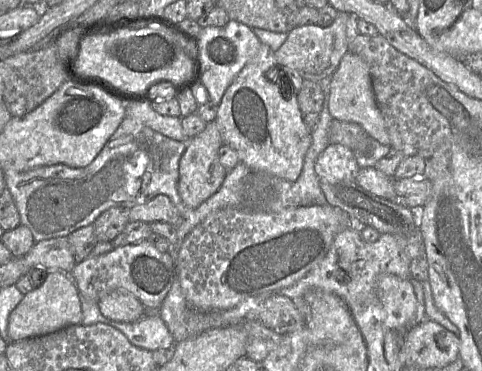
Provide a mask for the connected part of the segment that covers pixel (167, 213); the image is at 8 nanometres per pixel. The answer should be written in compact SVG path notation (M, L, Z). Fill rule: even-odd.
M157 195L150 201L138 204L129 211L129 219L142 221L148 224L164 222L177 228L182 223L182 216L166 195Z

